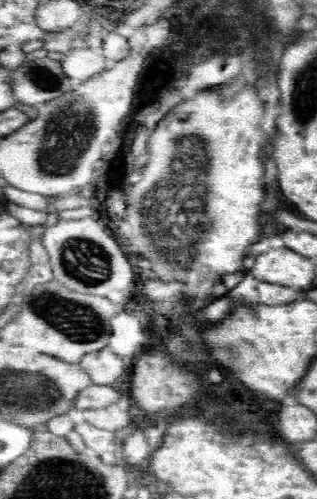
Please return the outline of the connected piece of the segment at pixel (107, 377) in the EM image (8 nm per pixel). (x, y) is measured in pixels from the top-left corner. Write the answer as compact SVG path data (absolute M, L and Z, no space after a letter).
M104 347L100 352L84 354L79 363L91 382L98 385L116 382L126 370L122 359L110 347Z

